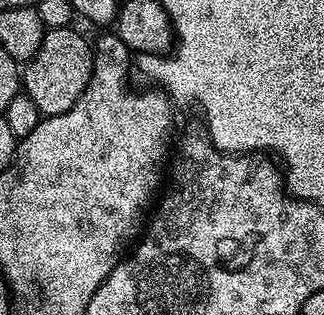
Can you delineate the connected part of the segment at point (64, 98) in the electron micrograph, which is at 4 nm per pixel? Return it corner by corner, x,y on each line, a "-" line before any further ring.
75,27
66,29
47,29
41,39
41,47
37,47
37,55
32,61
26,62
21,69
21,89
37,103
40,114
43,117
52,117
61,115
81,99
85,87
89,87
91,82
91,72
95,70
95,53
93,52
92,42
86,41
81,34
75,30

